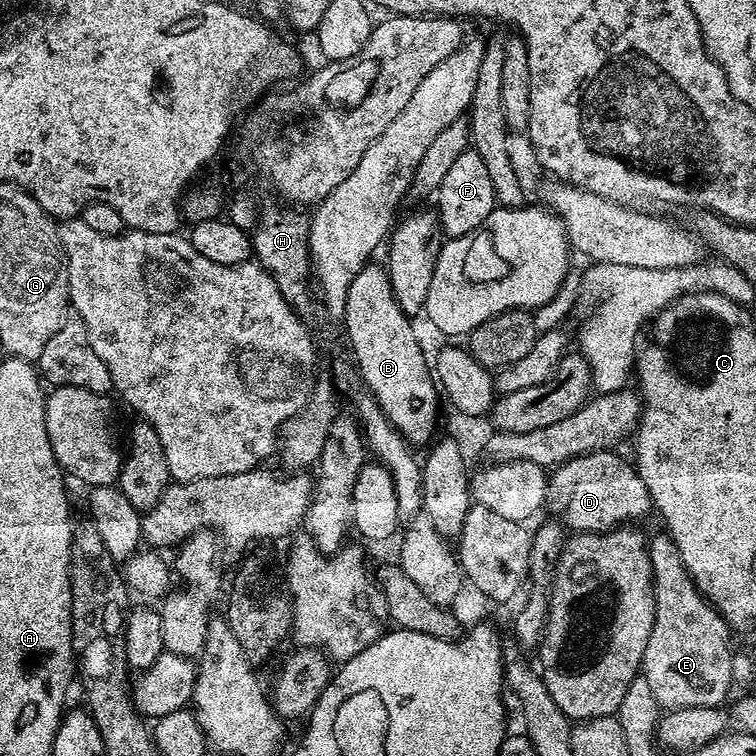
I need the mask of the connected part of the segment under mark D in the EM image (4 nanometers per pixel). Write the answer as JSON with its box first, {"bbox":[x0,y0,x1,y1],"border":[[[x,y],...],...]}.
{"bbox":[544,450,653,532],"border":[[[616,450],[588,452],[559,465],[548,476],[544,503],[547,511],[564,516],[563,523],[569,529],[581,532],[607,532],[621,522],[636,522],[632,520],[640,520],[653,511],[646,482],[636,472],[635,463],[623,460]]]}

